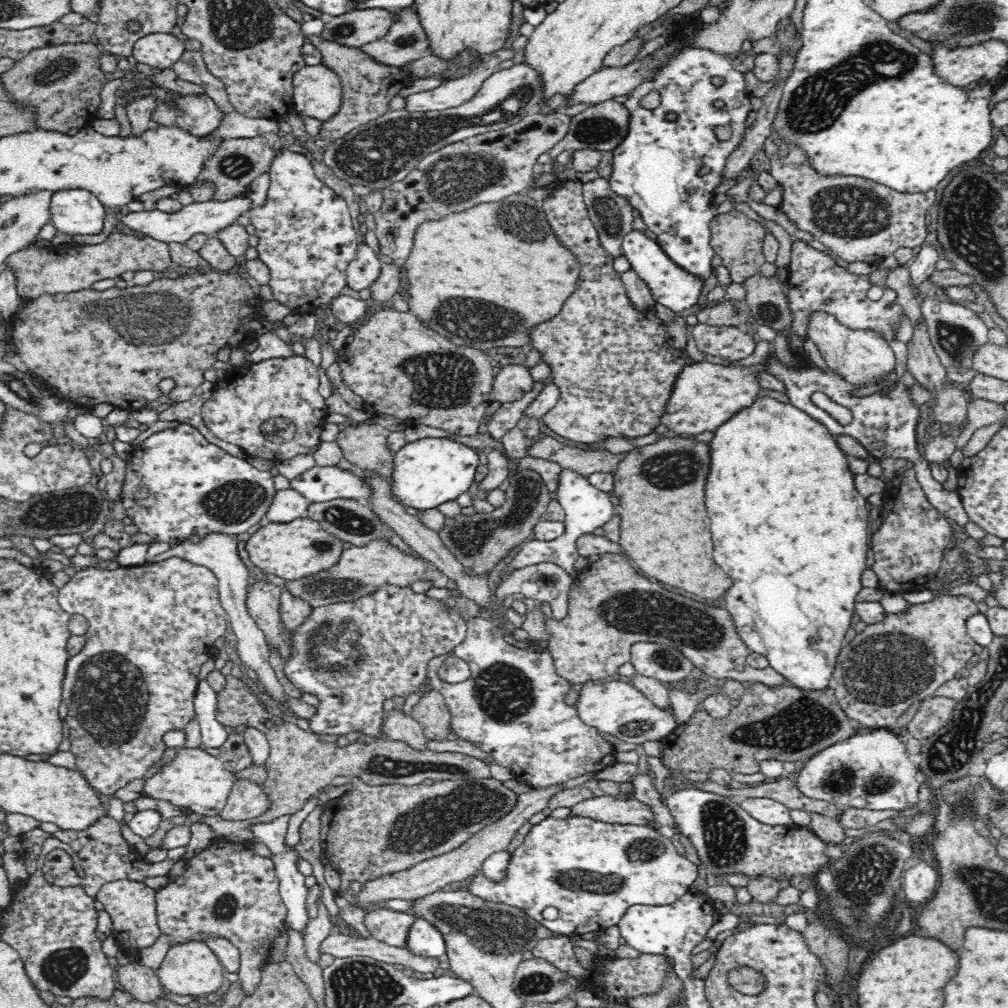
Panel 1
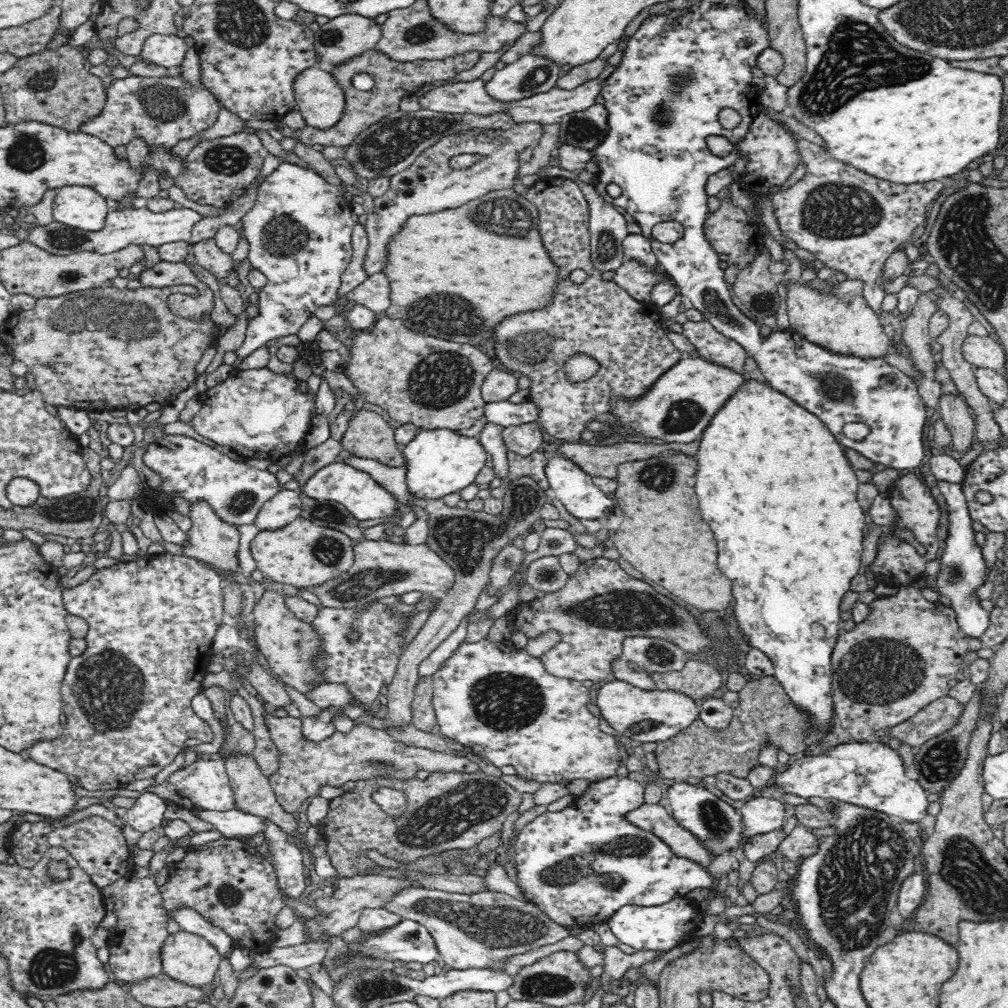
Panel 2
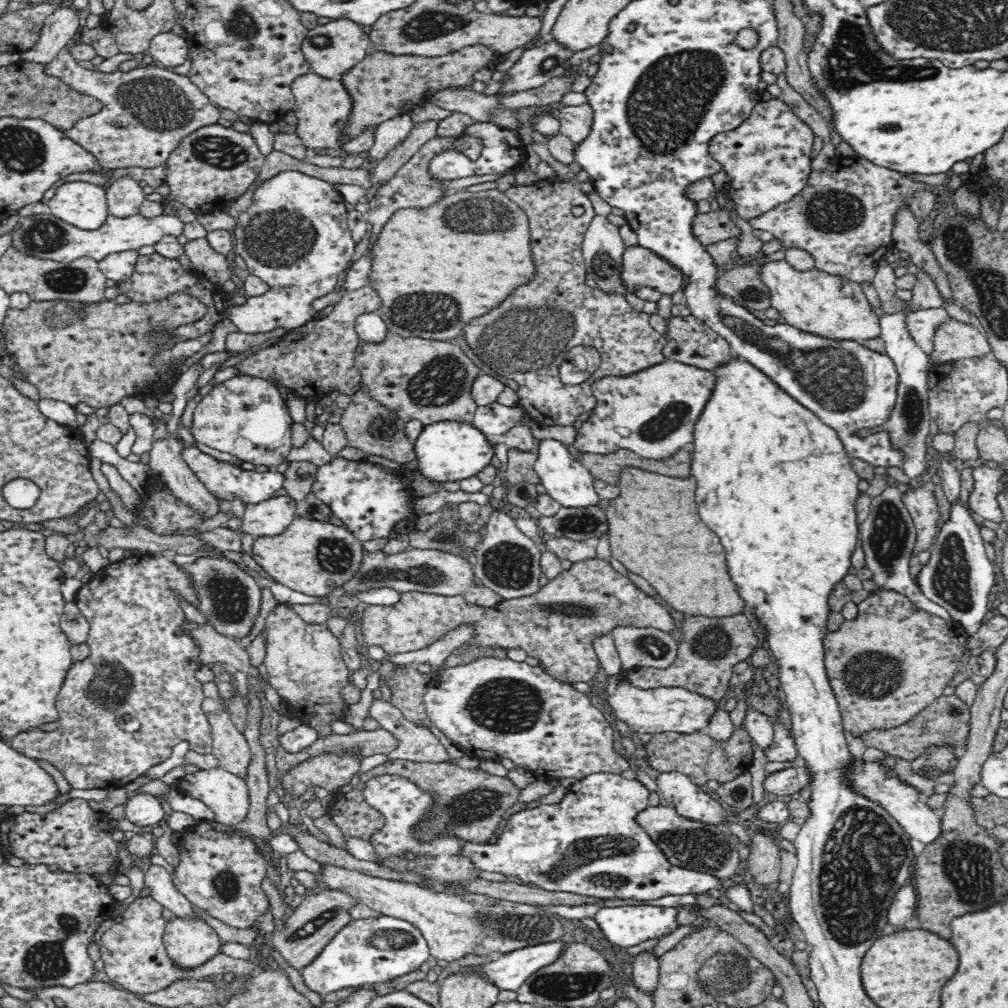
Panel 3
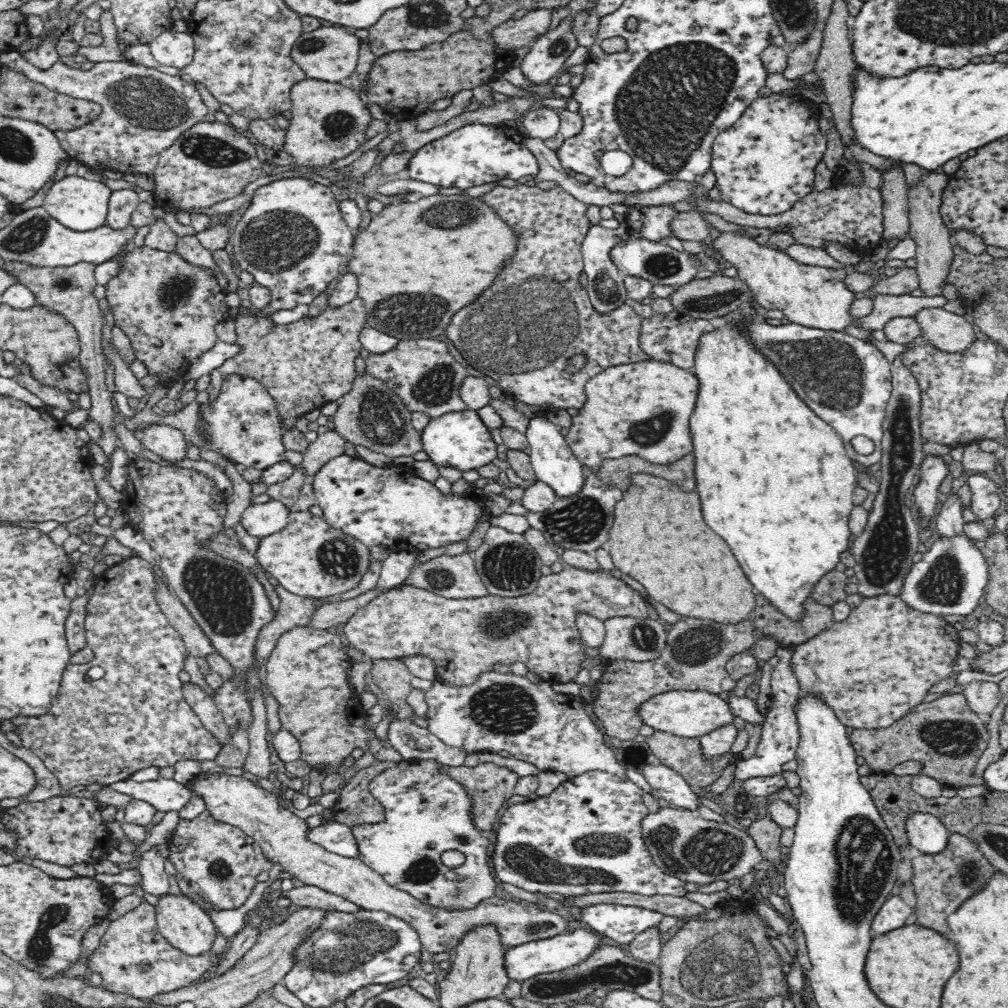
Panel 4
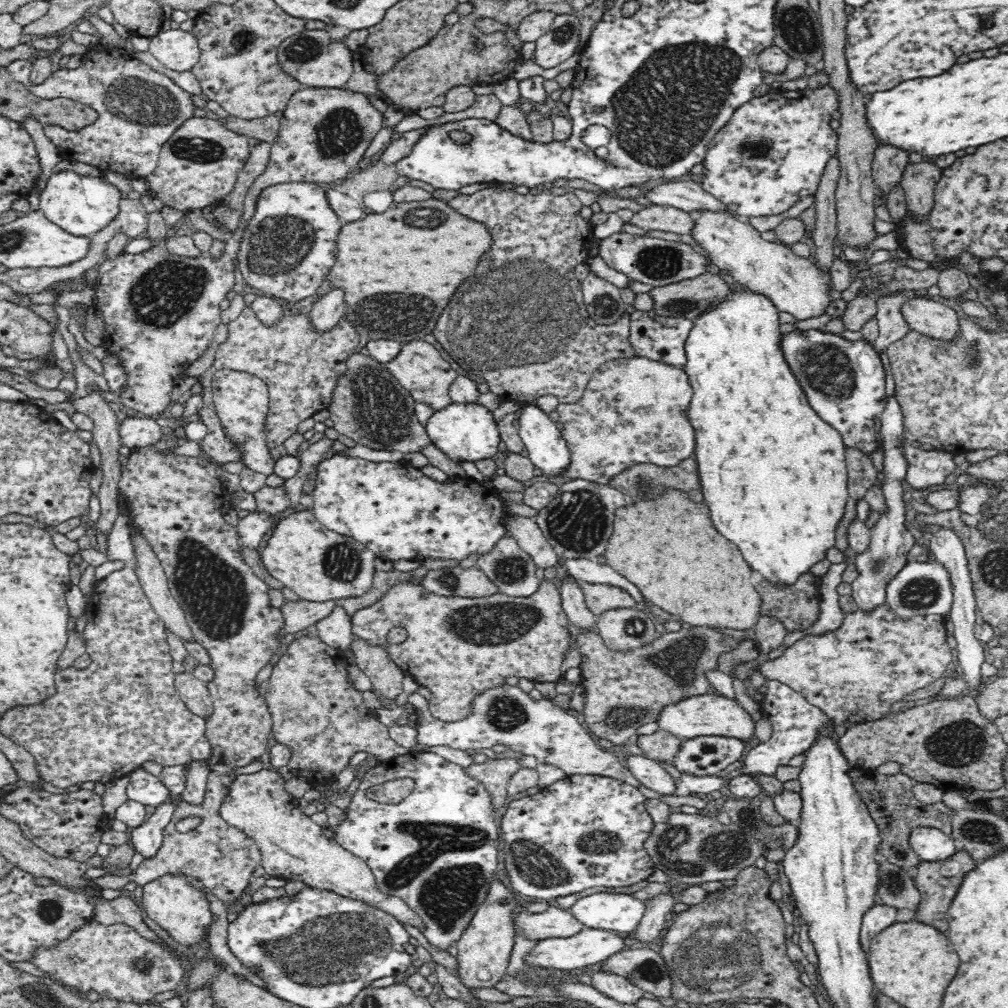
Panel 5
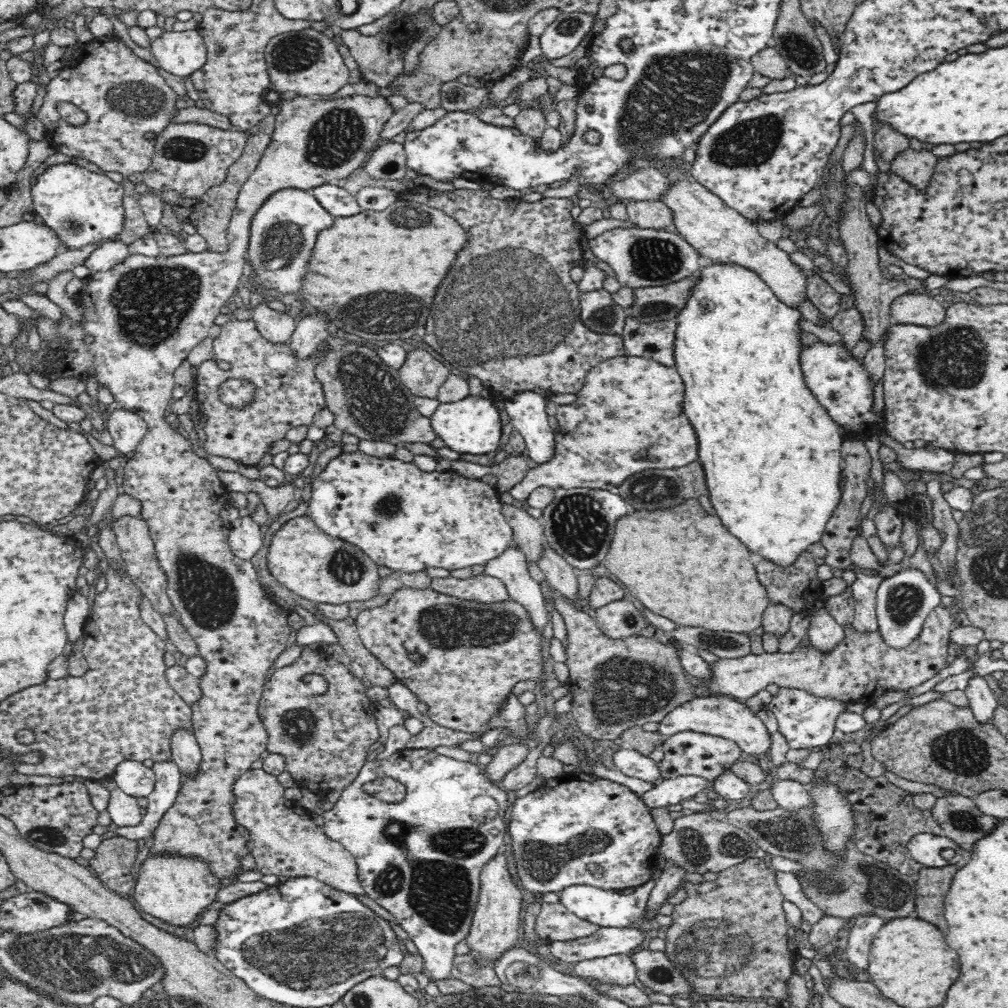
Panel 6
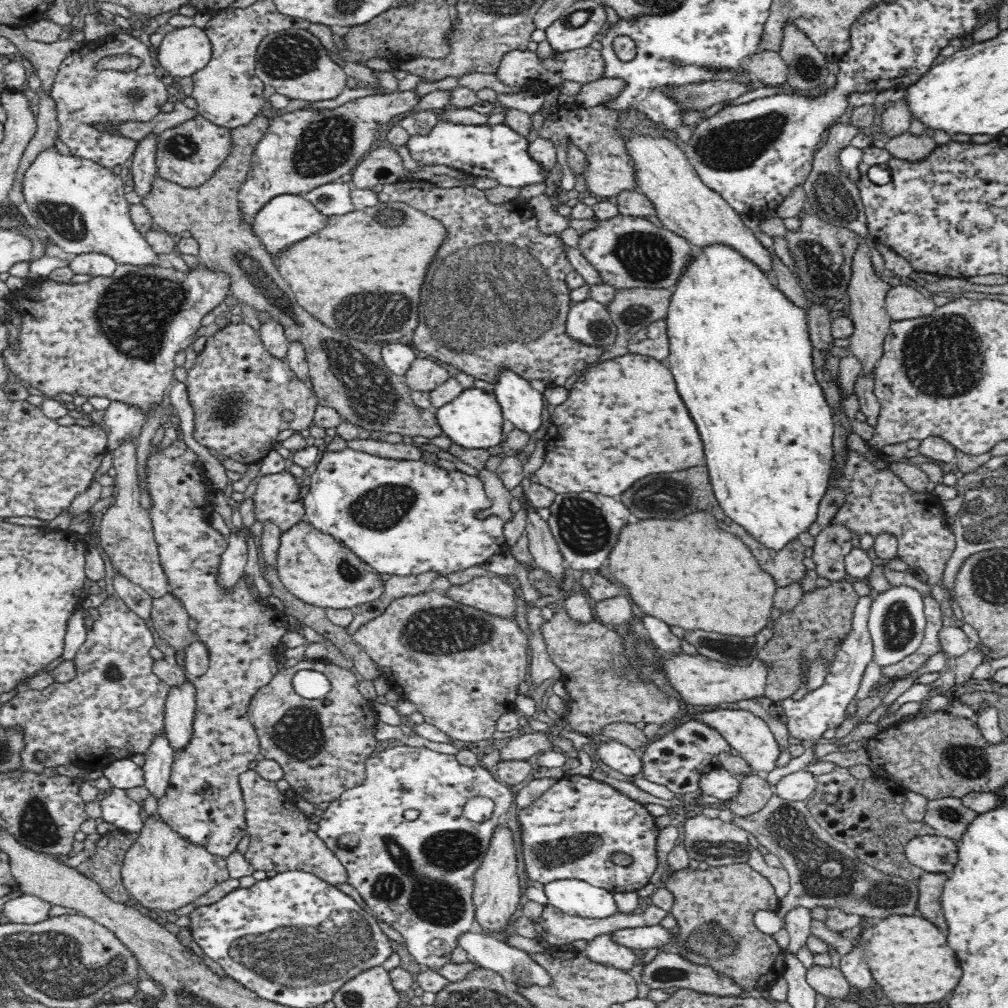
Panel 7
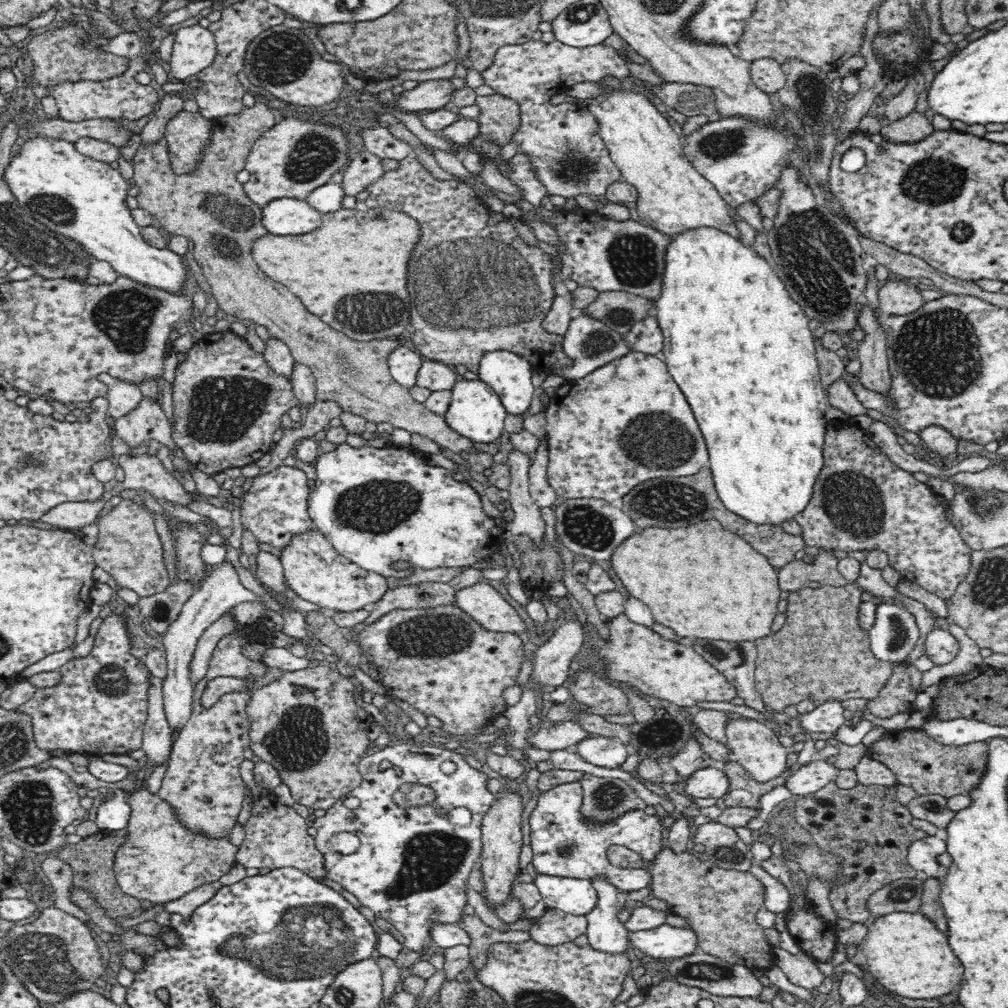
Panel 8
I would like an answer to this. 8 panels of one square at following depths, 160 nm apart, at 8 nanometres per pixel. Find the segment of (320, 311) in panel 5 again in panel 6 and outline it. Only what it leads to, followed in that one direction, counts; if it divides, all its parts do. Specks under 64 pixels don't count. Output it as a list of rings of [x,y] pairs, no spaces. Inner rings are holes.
[[[312,311],[309,317],[300,320],[296,325],[289,346],[297,358],[308,359],[324,345],[330,331],[333,328],[327,315]]]

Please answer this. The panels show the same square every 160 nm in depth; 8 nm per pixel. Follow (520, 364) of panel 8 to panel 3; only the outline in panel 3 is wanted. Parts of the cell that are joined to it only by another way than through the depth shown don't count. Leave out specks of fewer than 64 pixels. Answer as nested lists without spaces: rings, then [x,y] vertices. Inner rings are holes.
[[[546,438],[538,441],[538,450],[534,470],[549,495],[562,506],[586,508],[598,504],[598,493],[594,491],[595,479],[591,472],[568,450],[568,445],[556,439]]]

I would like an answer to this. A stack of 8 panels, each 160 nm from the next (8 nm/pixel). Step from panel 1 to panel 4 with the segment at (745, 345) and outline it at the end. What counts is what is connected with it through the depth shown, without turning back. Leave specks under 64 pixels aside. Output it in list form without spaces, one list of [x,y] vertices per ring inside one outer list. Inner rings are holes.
[[[675,311],[654,313],[650,318],[643,318],[640,322],[639,346],[652,360],[669,362],[680,368],[691,370],[694,367],[694,355],[700,336],[712,331],[712,328],[709,321],[694,319]]]

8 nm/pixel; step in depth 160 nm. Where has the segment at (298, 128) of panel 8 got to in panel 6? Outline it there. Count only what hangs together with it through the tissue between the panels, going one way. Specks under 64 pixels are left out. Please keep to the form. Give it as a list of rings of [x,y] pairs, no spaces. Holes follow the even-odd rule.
[[[294,95],[289,101],[278,104],[280,104],[280,111],[275,116],[275,126],[274,130],[270,134],[270,142],[268,142],[268,146],[266,146],[266,150],[264,150],[264,154],[262,154],[262,158],[260,158],[260,162],[258,162],[256,170],[250,174],[248,180],[241,186],[239,195],[237,196],[236,208],[233,210],[233,215],[231,216],[231,220],[229,222],[228,250],[220,254],[212,254],[210,252],[193,253],[188,251],[174,256],[164,256],[160,254],[157,257],[148,257],[144,256],[143,254],[134,255],[130,253],[124,262],[121,262],[114,267],[114,270],[91,274],[88,283],[84,284],[80,295],[77,299],[75,299],[77,304],[81,306],[83,313],[81,318],[83,318],[83,320],[74,321],[70,319],[70,317],[66,315],[66,311],[62,309],[62,317],[60,320],[54,321],[54,323],[58,333],[61,335],[61,339],[64,339],[66,344],[55,350],[48,350],[48,354],[46,354],[46,356],[44,356],[42,359],[42,362],[40,362],[44,368],[43,374],[47,376],[50,381],[55,381],[60,378],[76,378],[86,382],[90,378],[94,378],[97,382],[98,389],[100,387],[106,386],[108,390],[110,390],[114,400],[116,400],[115,406],[137,413],[147,423],[146,434],[142,436],[142,440],[140,440],[138,443],[138,446],[134,451],[134,456],[132,456],[132,458],[126,462],[126,465],[124,466],[123,490],[125,491],[125,494],[129,494],[131,497],[136,498],[136,500],[140,500],[142,503],[143,507],[140,516],[148,523],[149,531],[155,544],[156,557],[158,559],[160,568],[167,576],[167,593],[169,599],[175,607],[175,613],[179,616],[182,624],[193,636],[193,640],[197,642],[199,654],[205,659],[207,664],[205,674],[199,677],[200,698],[198,698],[198,700],[191,705],[192,729],[195,737],[197,738],[197,743],[200,745],[202,754],[201,766],[199,767],[198,773],[191,774],[190,777],[183,778],[176,801],[174,804],[172,804],[172,806],[170,806],[170,808],[168,808],[167,812],[164,814],[164,817],[161,819],[159,826],[155,829],[154,846],[151,848],[151,854],[181,854],[181,856],[199,856],[200,858],[205,858],[205,860],[209,862],[211,871],[220,876],[226,883],[234,881],[234,874],[236,874],[236,872],[238,872],[238,870],[241,868],[240,860],[242,860],[242,858],[244,858],[244,856],[246,856],[246,854],[248,854],[250,851],[251,840],[246,827],[238,825],[238,823],[236,823],[236,819],[234,819],[233,806],[235,803],[235,795],[233,786],[234,783],[242,777],[242,774],[250,771],[252,763],[260,759],[260,754],[267,750],[266,742],[268,742],[268,733],[266,733],[264,725],[262,725],[260,722],[258,704],[261,694],[264,690],[263,686],[266,684],[269,674],[274,670],[274,661],[276,658],[278,658],[279,654],[282,654],[282,652],[286,650],[288,636],[292,634],[293,628],[287,621],[288,611],[278,606],[273,601],[273,598],[268,598],[266,595],[264,595],[262,583],[259,581],[259,576],[257,570],[254,568],[253,563],[244,559],[238,559],[230,549],[228,542],[228,534],[230,532],[229,523],[222,521],[222,518],[220,517],[220,510],[227,505],[229,495],[227,494],[228,490],[226,490],[225,486],[220,480],[220,477],[218,476],[217,470],[214,469],[214,467],[212,467],[212,465],[210,465],[205,458],[202,458],[200,454],[195,452],[191,440],[184,440],[184,438],[182,438],[182,436],[180,436],[180,434],[178,434],[178,432],[172,428],[172,425],[167,425],[164,414],[166,414],[166,408],[168,408],[168,404],[170,404],[170,398],[172,398],[172,388],[175,386],[173,374],[176,372],[176,368],[180,366],[182,360],[186,360],[188,354],[195,346],[200,344],[200,342],[208,337],[210,328],[214,326],[214,319],[220,315],[220,309],[226,305],[231,297],[234,296],[238,286],[243,284],[245,271],[247,270],[246,254],[247,248],[249,247],[251,222],[253,216],[257,213],[257,210],[262,206],[262,203],[271,194],[277,193],[278,190],[295,188],[310,191],[317,186],[322,186],[322,184],[328,184],[330,182],[342,183],[342,181],[344,181],[349,174],[352,174],[356,168],[360,168],[360,166],[362,166],[362,162],[365,162],[366,158],[369,157],[370,152],[376,148],[376,143],[378,142],[378,139],[381,138],[383,126],[386,124],[386,121],[395,113],[394,107],[388,103],[387,98],[380,95],[375,97],[370,97],[368,95],[350,95],[335,100],[321,100],[318,97],[312,98]],[[87,336],[92,336],[92,338],[94,338],[94,342],[92,344],[86,343],[85,339]]]

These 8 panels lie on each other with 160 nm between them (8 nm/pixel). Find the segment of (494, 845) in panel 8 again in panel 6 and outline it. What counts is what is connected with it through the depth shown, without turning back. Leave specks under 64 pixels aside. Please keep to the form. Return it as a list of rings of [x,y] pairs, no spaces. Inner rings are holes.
[[[496,854],[482,866],[480,872],[480,891],[473,921],[466,937],[467,943],[472,948],[470,955],[482,964],[492,965],[496,956],[502,956],[508,948],[514,947],[518,940],[520,928],[520,907],[523,901],[520,888],[516,886],[510,868],[503,854]]]

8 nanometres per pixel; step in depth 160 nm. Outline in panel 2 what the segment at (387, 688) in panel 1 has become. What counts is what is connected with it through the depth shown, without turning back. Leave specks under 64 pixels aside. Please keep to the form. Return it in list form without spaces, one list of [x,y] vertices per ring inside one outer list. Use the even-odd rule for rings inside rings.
[[[378,602],[371,604],[366,611],[358,611],[354,608],[326,608],[318,611],[315,619],[311,622],[318,631],[319,638],[323,642],[323,659],[316,659],[315,665],[323,668],[325,682],[345,682],[354,698],[357,698],[357,707],[328,707],[323,709],[320,716],[316,718],[302,718],[302,737],[306,741],[320,742],[332,736],[337,730],[332,723],[332,716],[338,712],[349,716],[353,720],[362,717],[364,706],[370,706],[374,698],[380,695],[380,686],[388,686],[394,674],[398,658],[402,654],[404,639],[398,636],[398,630],[402,630],[404,621],[400,619],[402,614],[390,614],[386,605]],[[355,630],[359,637],[355,641],[348,641],[348,632]]]

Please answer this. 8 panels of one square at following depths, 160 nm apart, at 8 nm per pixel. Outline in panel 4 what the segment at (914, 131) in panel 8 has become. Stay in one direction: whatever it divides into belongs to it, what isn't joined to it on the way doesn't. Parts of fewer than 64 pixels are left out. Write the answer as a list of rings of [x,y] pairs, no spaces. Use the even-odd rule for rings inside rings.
[[[942,170],[936,171],[923,171],[922,176],[915,184],[908,186],[908,221],[910,221],[910,228],[906,232],[904,238],[912,239],[916,243],[916,271],[918,277],[920,277],[920,289],[926,293],[926,297],[943,295],[943,287],[947,284],[948,274],[954,258],[953,244],[950,243],[950,231],[946,229],[942,216],[940,216],[940,206],[942,203],[942,190],[946,188],[946,182],[948,182],[949,175],[942,172]]]

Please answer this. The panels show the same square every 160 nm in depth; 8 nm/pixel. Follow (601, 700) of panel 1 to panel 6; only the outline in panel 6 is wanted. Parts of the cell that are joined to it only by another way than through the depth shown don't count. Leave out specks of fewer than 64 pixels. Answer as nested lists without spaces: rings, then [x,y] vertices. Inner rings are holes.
[[[722,695],[697,697],[690,700],[690,702],[678,705],[659,722],[658,731],[665,737],[684,732],[684,730],[693,730],[694,732],[702,732],[733,740],[738,744],[742,752],[761,761],[771,750],[771,734],[768,733],[764,722],[759,717],[756,717],[745,704],[731,697]]]

